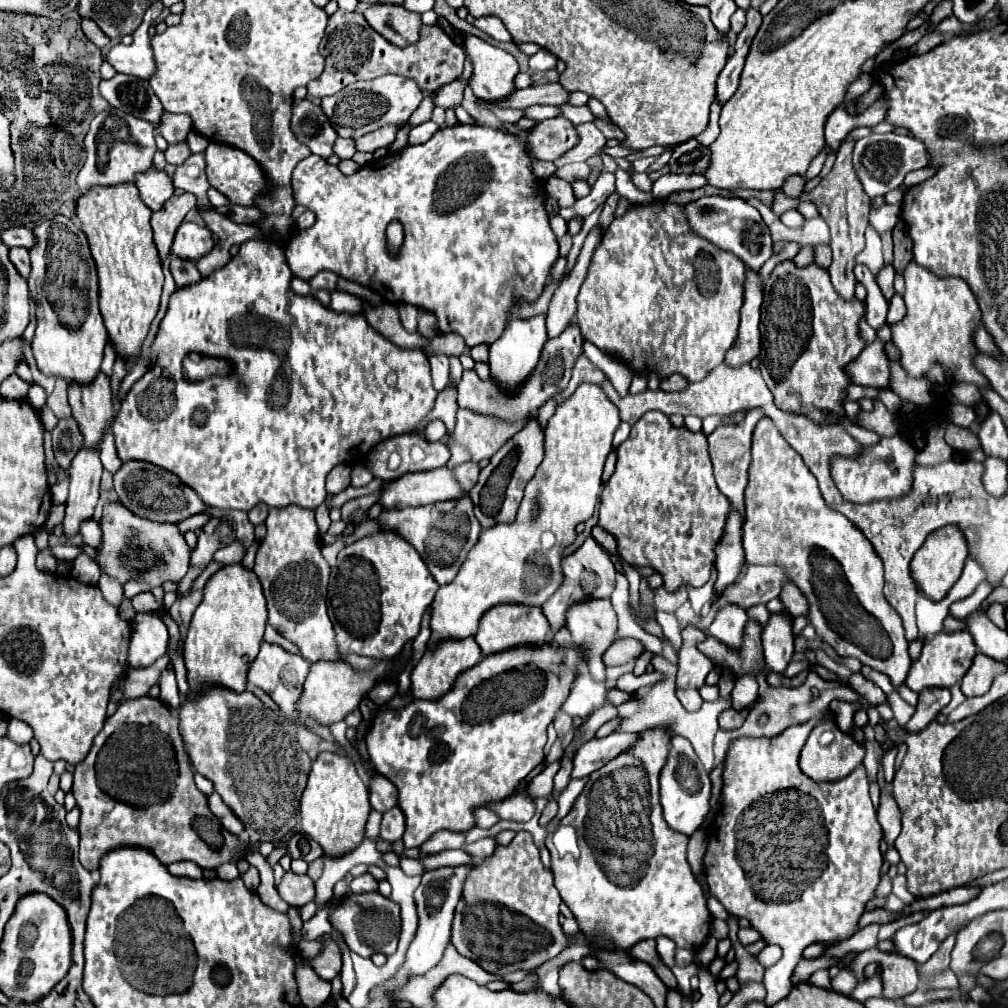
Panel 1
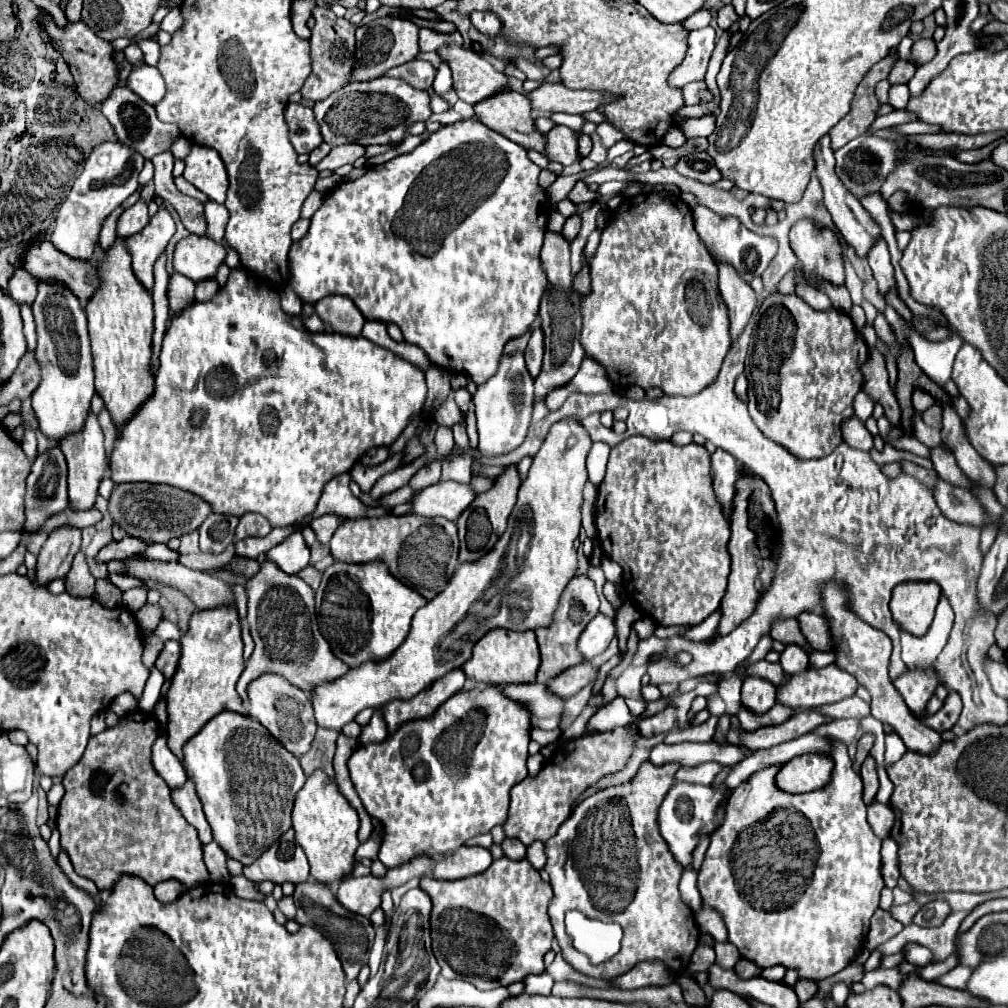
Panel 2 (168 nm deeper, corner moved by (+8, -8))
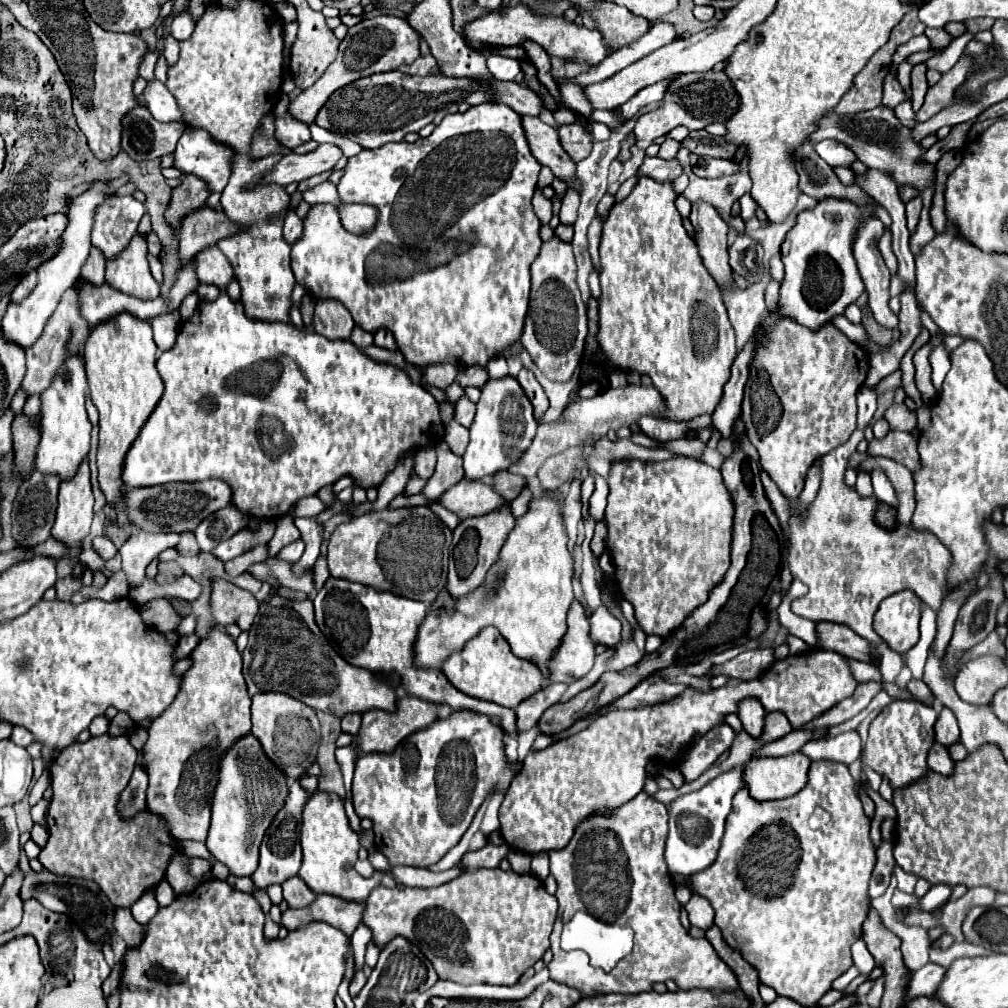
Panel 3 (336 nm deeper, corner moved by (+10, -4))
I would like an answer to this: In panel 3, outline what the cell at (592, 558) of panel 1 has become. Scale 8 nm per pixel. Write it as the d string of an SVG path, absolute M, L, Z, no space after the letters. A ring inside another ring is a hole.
M573 600L567 612L567 634L553 652L553 658L547 662L549 682L565 682L585 676L595 658L595 644L589 638L589 618L585 606L579 600Z

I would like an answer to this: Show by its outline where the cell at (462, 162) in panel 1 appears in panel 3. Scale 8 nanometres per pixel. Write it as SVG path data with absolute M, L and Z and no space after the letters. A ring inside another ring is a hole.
M485 102L485 104L469 108L467 112L447 114L441 120L441 124L433 130L431 136L419 138L413 144L395 142L395 144L381 146L379 150L363 150L361 154L349 158L349 162L345 166L345 174L337 188L339 188L339 200L343 204L349 204L349 202L351 204L353 202L369 204L379 210L379 220L377 220L375 228L365 234L359 234L359 236L351 234L343 228L337 206L333 206L333 204L311 206L309 214L303 218L301 238L291 244L291 268L293 268L295 280L297 280L297 284L301 284L307 290L307 294L313 300L323 300L323 298L341 300L347 306L347 310L351 312L355 324L361 326L363 330L367 330L367 332L371 332L371 330L375 332L379 328L391 330L397 340L397 346L403 352L403 356L407 358L407 362L417 368L425 368L429 364L453 364L459 370L469 368L469 366L487 368L491 358L499 356L505 348L519 342L523 328L525 328L525 316L529 310L529 286L531 286L529 266L541 248L541 236L539 236L541 222L531 206L531 198L537 190L539 170L541 170L541 164L535 162L535 158L527 146L523 126L519 126L519 114L515 110L511 110L509 106L503 106L497 102ZM401 190L403 190L403 200L399 198ZM439 256L445 256L445 262L437 262Z

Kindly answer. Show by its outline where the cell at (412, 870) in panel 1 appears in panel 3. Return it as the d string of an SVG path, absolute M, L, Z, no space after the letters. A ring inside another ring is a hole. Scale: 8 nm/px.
M483 868L483 870L467 870L461 876L437 886L437 888L385 888L385 886L377 886L375 890L371 890L369 898L367 898L367 908L363 914L363 922L373 930L373 940L383 948L395 934L403 934L405 938L411 938L411 942L415 942L423 954L427 954L427 958L433 962L439 978L443 980L453 980L457 984L515 984L519 980L519 976L523 972L527 972L537 960L541 960L541 956L545 954L545 950L550 948L550 935L553 930L553 922L557 916L557 898L551 896L545 888L543 882L539 878L535 878L533 874L517 874L513 870L503 872L501 868Z

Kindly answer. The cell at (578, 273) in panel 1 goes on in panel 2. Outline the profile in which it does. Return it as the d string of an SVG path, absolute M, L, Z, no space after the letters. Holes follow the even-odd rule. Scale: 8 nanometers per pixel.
M537 328L533 330L529 338L529 346L525 350L525 364L533 378L537 378L537 374L541 372L541 360L543 360L543 332L541 328Z

